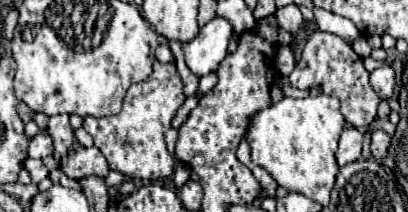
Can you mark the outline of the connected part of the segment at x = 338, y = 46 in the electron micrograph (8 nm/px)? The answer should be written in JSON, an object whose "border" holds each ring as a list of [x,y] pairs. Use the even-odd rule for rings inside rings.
{"border":[[[315,30],[307,36],[301,60],[291,72],[291,84],[299,90],[321,88],[323,94],[333,94],[341,100],[341,112],[345,120],[355,128],[367,128],[377,118],[379,96],[369,84],[369,72],[363,68],[363,60],[353,52],[351,44],[343,42],[339,36]]]}

